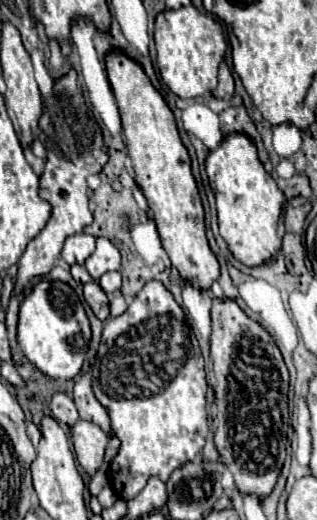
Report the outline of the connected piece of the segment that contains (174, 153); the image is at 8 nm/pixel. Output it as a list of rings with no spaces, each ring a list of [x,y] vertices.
[[[115,50],[107,56],[107,76],[121,112],[135,182],[147,198],[149,210],[153,212],[161,246],[171,260],[171,266],[177,268],[185,282],[195,284],[201,290],[211,290],[211,284],[219,278],[219,262],[207,244],[205,216],[199,190],[191,174],[191,158],[179,138],[173,112],[161,94],[151,86],[143,68],[123,52]]]

